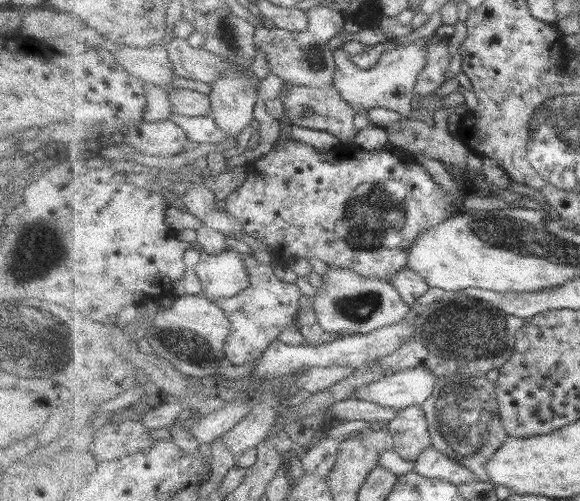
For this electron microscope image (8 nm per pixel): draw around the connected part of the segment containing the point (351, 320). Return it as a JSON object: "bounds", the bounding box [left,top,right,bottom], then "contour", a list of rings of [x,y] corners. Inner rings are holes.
{"bounds":[314,265,413,334],"contour":[[[328,265],[322,279],[324,288],[316,289],[314,297],[315,312],[321,327],[332,334],[368,334],[404,321],[413,309],[402,300],[398,289],[390,280],[364,276],[354,269],[338,268],[334,265]]]}

